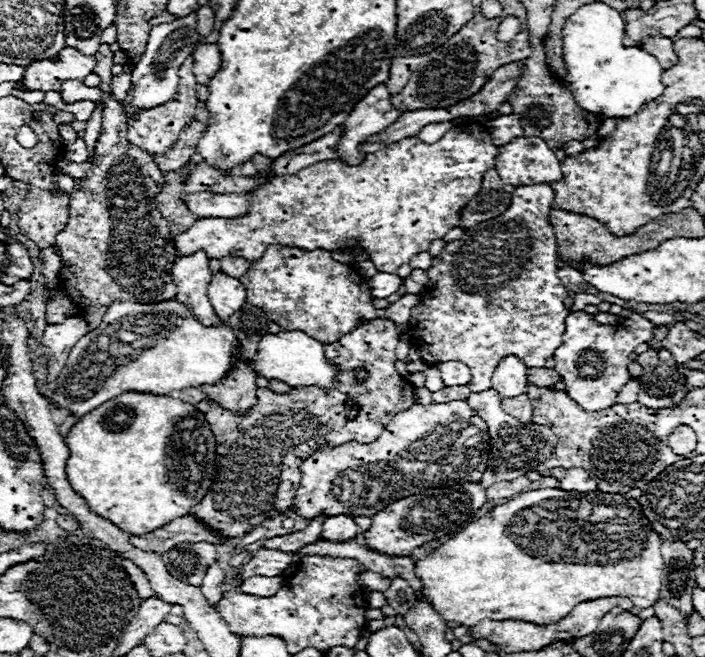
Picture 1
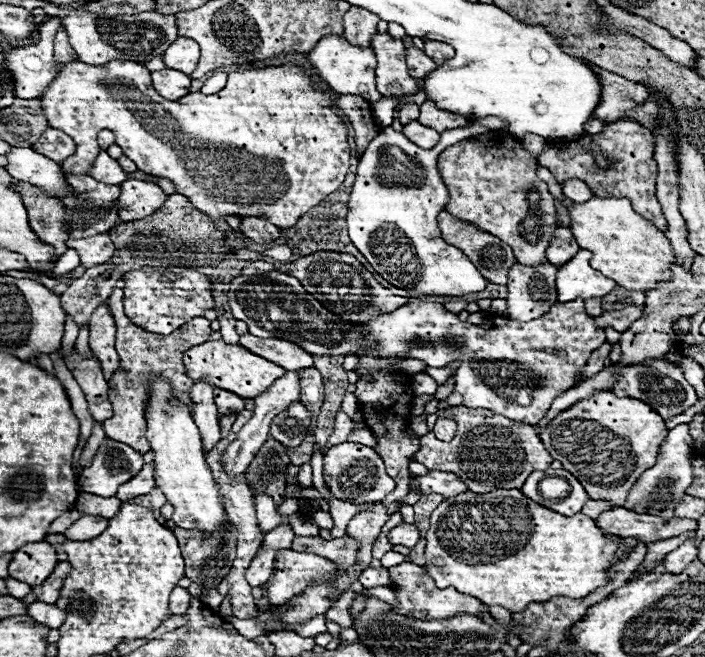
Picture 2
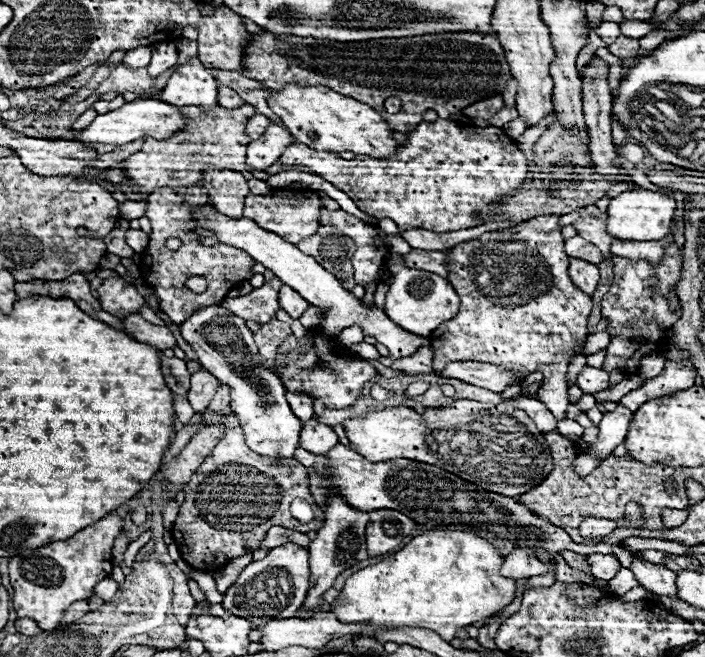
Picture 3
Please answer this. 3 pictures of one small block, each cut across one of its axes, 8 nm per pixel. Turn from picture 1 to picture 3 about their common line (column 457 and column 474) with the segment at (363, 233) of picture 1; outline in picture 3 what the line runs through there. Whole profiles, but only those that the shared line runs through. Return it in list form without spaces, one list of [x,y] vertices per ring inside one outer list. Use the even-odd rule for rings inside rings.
[[[438,118],[438,120],[432,122],[432,124],[430,124],[430,122],[420,122],[420,124],[408,134],[406,142],[404,142],[402,146],[398,146],[398,150],[396,150],[392,156],[388,156],[388,158],[356,156],[354,160],[344,160],[344,158],[340,158],[338,154],[334,154],[334,152],[320,152],[320,150],[312,150],[312,148],[308,148],[306,144],[298,144],[298,142],[294,142],[294,144],[290,144],[290,146],[286,148],[286,152],[282,154],[280,162],[284,162],[284,164],[300,164],[300,166],[308,166],[310,170],[314,170],[314,174],[322,176],[324,180],[328,180],[330,184],[334,184],[338,190],[346,192],[346,194],[356,202],[356,206],[358,206],[360,210],[372,214],[372,216],[378,218],[378,220],[380,220],[380,218],[390,218],[390,220],[394,220],[394,222],[398,224],[400,232],[406,232],[406,230],[412,230],[412,228],[424,228],[424,230],[430,230],[430,232],[438,232],[438,234],[444,232],[444,234],[446,234],[446,232],[456,232],[456,230],[466,230],[466,228],[480,226],[482,222],[486,222],[486,220],[490,220],[492,216],[498,214],[500,204],[502,204],[508,196],[514,196],[514,190],[522,188],[522,184],[524,184],[524,176],[526,176],[526,158],[524,158],[524,154],[522,154],[520,150],[516,150],[516,142],[514,142],[512,138],[508,138],[508,136],[502,132],[502,128],[494,128],[494,126],[486,126],[486,128],[462,126],[462,124],[454,122],[454,120],[442,120],[442,118]]]

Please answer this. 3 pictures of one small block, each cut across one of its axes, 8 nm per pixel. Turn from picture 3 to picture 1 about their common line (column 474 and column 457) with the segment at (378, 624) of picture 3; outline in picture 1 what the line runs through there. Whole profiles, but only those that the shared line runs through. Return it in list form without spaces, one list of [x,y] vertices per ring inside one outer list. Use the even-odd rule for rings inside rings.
[[[542,488],[542,490],[530,490],[522,492],[516,498],[510,498],[508,502],[492,508],[486,516],[474,520],[468,524],[462,532],[458,532],[454,538],[450,538],[444,546],[434,550],[430,556],[416,562],[416,576],[422,580],[424,586],[424,600],[432,604],[432,608],[446,620],[446,622],[458,622],[462,626],[476,626],[480,620],[526,620],[532,624],[554,624],[568,616],[572,608],[580,602],[596,600],[596,598],[612,598],[612,596],[624,596],[634,602],[638,608],[650,608],[656,604],[662,588],[662,570],[664,570],[664,558],[660,554],[662,538],[656,534],[650,526],[650,520],[642,514],[642,506],[632,500],[624,498],[622,494],[604,494],[600,490],[594,492],[564,492],[558,488]]]

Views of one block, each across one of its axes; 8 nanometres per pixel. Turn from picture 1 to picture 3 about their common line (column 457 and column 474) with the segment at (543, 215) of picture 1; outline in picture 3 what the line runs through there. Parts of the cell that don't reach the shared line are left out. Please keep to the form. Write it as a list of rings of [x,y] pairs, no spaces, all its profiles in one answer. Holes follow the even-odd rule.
[[[542,216],[542,218],[532,218],[532,220],[526,220],[524,224],[518,224],[518,226],[512,226],[512,228],[506,228],[502,232],[486,232],[482,234],[478,240],[468,240],[468,242],[462,242],[458,246],[454,246],[450,250],[450,284],[454,286],[454,290],[458,292],[460,296],[460,310],[458,314],[452,318],[452,320],[446,320],[442,322],[442,326],[438,326],[438,330],[434,330],[430,334],[430,342],[432,342],[432,348],[434,348],[434,372],[440,372],[442,366],[446,366],[446,362],[466,362],[466,360],[472,360],[472,362],[488,362],[488,364],[494,364],[494,366],[500,366],[500,368],[506,368],[506,370],[526,370],[526,372],[536,372],[540,370],[544,374],[544,386],[542,386],[542,400],[544,404],[548,406],[548,410],[558,418],[558,420],[564,420],[566,418],[566,406],[570,404],[568,402],[568,366],[570,366],[570,360],[574,356],[580,356],[584,354],[584,344],[586,344],[586,338],[588,338],[588,330],[586,330],[586,322],[588,322],[588,316],[592,312],[592,296],[588,294],[582,294],[582,290],[578,290],[572,282],[570,282],[570,276],[568,276],[568,262],[570,262],[570,256],[562,250],[562,232],[560,232],[560,216]]]

